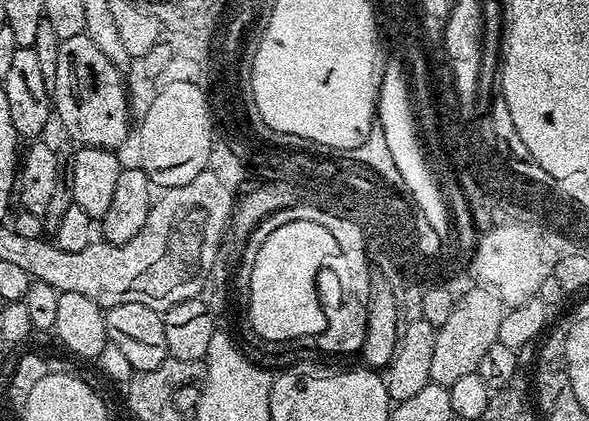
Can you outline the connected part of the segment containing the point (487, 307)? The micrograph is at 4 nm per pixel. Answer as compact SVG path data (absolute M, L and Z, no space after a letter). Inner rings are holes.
M474 291L463 295L454 305L446 325L436 329L434 358L430 364L432 382L448 388L454 385L454 381L466 377L466 373L474 373L478 369L478 361L482 361L490 345L498 341L498 325L502 325L505 310L505 304L488 292Z

